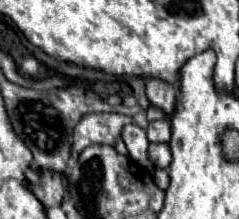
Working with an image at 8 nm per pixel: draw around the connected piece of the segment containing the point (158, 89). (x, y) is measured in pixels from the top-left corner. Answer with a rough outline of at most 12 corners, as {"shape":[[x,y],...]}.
{"shape":[[146,80],[148,102],[168,116],[176,110],[176,86]]}

